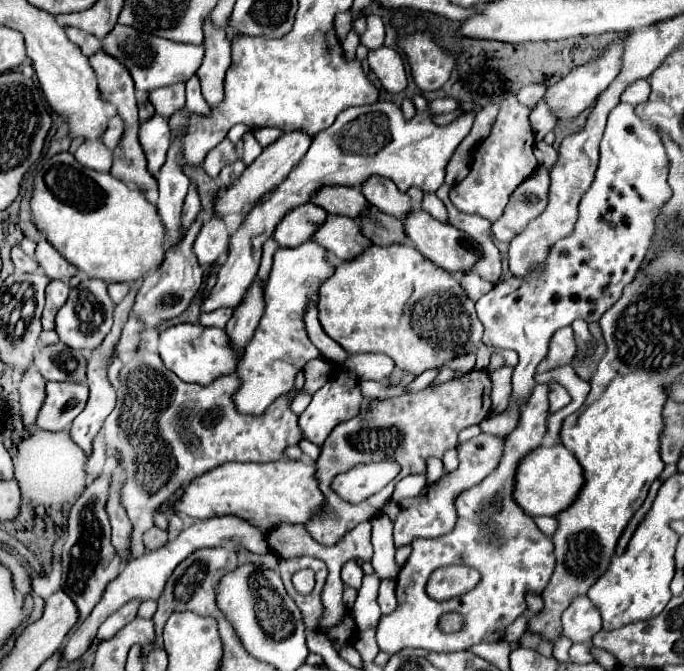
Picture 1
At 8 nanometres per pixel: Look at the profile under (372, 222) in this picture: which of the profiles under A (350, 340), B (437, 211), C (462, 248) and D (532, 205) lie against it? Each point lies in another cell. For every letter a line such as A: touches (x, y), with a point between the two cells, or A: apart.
A: touches (388, 245)
B: apart
C: touches (404, 231)
D: apart

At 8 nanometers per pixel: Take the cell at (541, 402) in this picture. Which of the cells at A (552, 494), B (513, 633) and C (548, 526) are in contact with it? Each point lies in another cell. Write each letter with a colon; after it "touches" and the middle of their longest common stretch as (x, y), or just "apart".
A: touches (515, 485)
B: touches (512, 623)
C: touches (540, 529)

